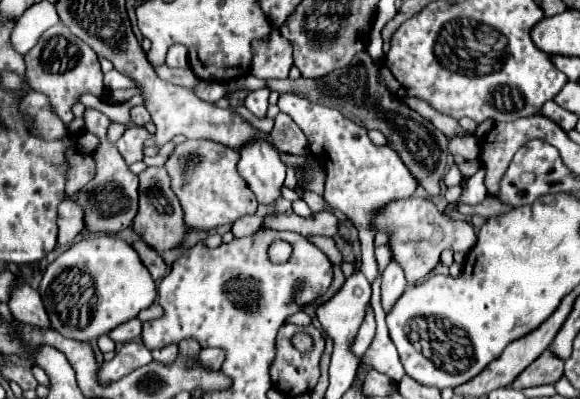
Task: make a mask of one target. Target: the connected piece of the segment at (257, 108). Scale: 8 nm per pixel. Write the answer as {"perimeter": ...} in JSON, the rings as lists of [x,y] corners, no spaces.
{"perimeter":[[[261,88],[261,90],[253,90],[247,94],[245,98],[245,106],[259,118],[265,118],[267,112],[267,98],[269,98],[269,90]]]}

